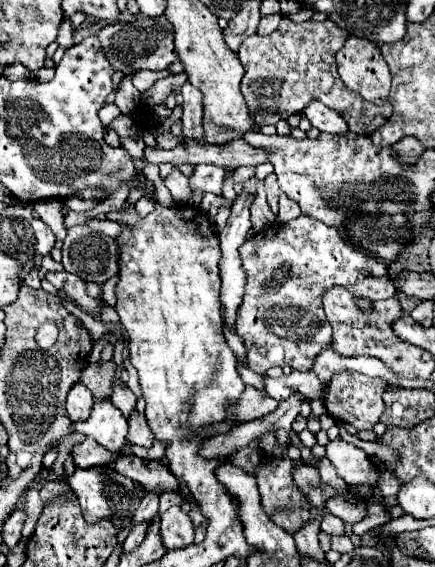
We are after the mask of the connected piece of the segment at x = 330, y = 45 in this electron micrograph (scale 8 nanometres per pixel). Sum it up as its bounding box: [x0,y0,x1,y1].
[238,17,392,135]

